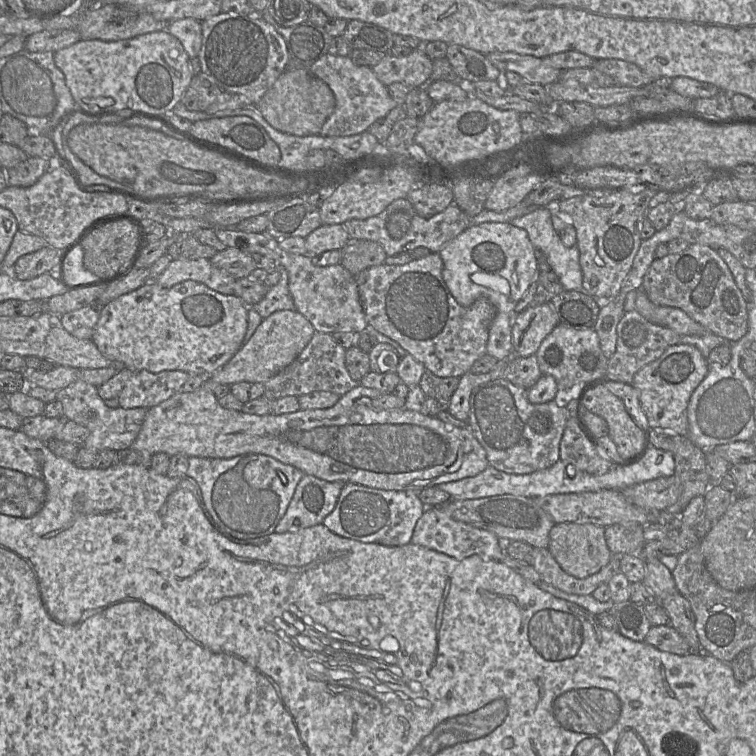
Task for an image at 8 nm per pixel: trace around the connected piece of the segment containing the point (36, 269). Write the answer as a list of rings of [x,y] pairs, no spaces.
[[[50,247],[21,256],[11,269],[11,274],[19,280],[30,280],[49,273],[58,263],[62,251]]]

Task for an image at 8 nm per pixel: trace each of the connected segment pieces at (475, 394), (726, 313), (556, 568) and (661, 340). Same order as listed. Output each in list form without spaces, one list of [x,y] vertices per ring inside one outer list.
[[[503,377],[475,387],[469,399],[467,426],[486,450],[489,465],[509,474],[529,474],[554,465],[560,459],[560,441],[569,419],[566,407],[559,407],[554,400],[531,403],[527,390]]]
[[[690,244],[682,252],[655,258],[643,277],[641,290],[653,304],[681,309],[712,334],[730,342],[748,331],[748,303],[727,263],[710,246]]]
[[[534,548],[532,566],[542,582],[574,595],[592,595],[595,589],[620,572],[620,556],[612,555],[610,562],[599,572],[584,578],[575,578],[562,570],[548,548]]]
[[[637,310],[625,312],[616,330],[616,349],[613,355],[608,358],[604,376],[611,381],[632,384],[634,375],[641,368],[658,359],[669,346],[680,344],[681,335],[667,327],[649,322]]]

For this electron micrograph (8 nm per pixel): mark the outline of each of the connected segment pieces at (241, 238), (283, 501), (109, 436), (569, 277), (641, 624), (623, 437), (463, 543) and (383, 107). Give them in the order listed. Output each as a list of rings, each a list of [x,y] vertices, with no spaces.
[[[214,228],[216,236],[227,246],[244,252],[272,258],[288,273],[289,291],[296,311],[301,313],[317,332],[333,334],[339,331],[363,332],[368,325],[361,302],[356,277],[343,265],[316,266],[308,255],[293,254],[283,250],[279,241],[266,232],[248,233],[240,230]]]
[[[263,454],[229,459],[188,457],[186,475],[199,486],[205,509],[214,526],[237,541],[263,539],[274,532],[295,489],[305,475],[300,469]]]
[[[80,380],[57,391],[56,399],[62,403],[65,419],[74,421],[89,430],[88,438],[80,447],[98,453],[106,449],[118,452],[130,448],[136,440],[149,410],[146,408],[110,408],[100,398],[98,387]]]
[[[539,207],[510,221],[513,226],[524,229],[537,250],[543,253],[565,290],[586,293],[579,262],[578,245],[566,247],[552,223],[552,208]]]
[[[631,600],[614,603],[608,613],[615,618],[619,632],[636,642],[644,641],[652,626],[645,614],[644,607]]]
[[[606,386],[589,390],[583,404],[591,413],[602,417],[607,423],[609,437],[617,446],[622,461],[636,456],[642,446],[642,432],[628,414],[623,401]]]
[[[436,507],[425,509],[415,526],[411,543],[455,560],[480,558],[483,561],[500,562],[506,554],[501,550],[499,537],[494,533],[455,520],[443,508]]]
[[[327,53],[315,61],[308,71],[330,87],[336,101],[333,113],[322,126],[321,135],[344,137],[360,134],[367,131],[379,118],[385,118],[399,104],[391,97],[387,86],[377,78],[372,68],[354,63],[350,56]]]

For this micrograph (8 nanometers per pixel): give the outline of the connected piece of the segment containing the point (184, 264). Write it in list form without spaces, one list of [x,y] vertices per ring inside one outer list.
[[[199,258],[172,260],[155,281],[163,288],[170,288],[178,283],[192,280],[225,295],[234,295],[234,284],[237,281],[226,271],[215,267],[210,259]]]

